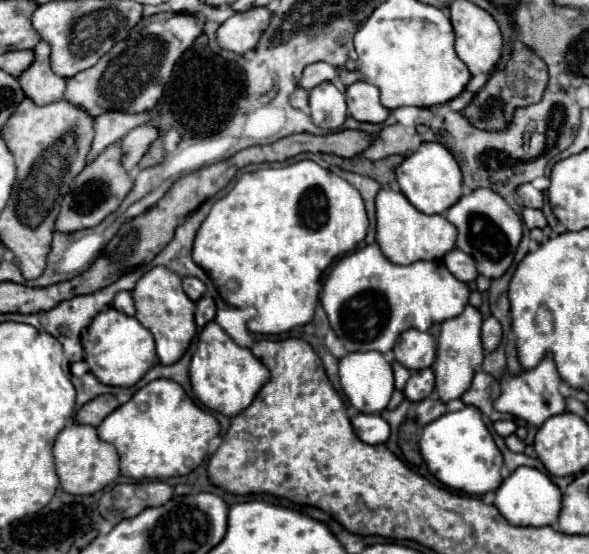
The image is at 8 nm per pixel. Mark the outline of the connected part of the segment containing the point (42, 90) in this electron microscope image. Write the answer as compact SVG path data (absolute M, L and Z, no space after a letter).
M40 41L33 49L35 60L26 71L18 75L20 87L28 99L32 99L36 105L48 105L52 101L60 101L64 93L66 79L56 77L52 73L49 57L50 46Z

